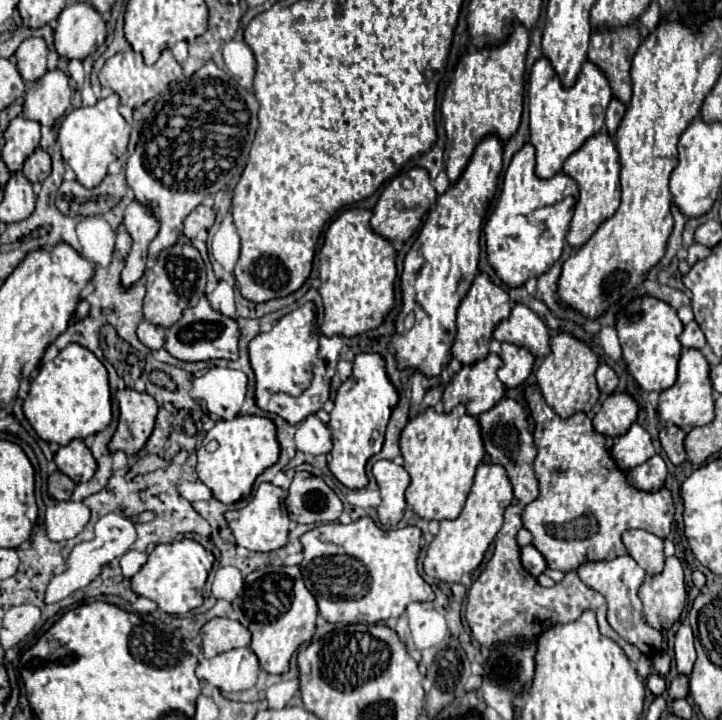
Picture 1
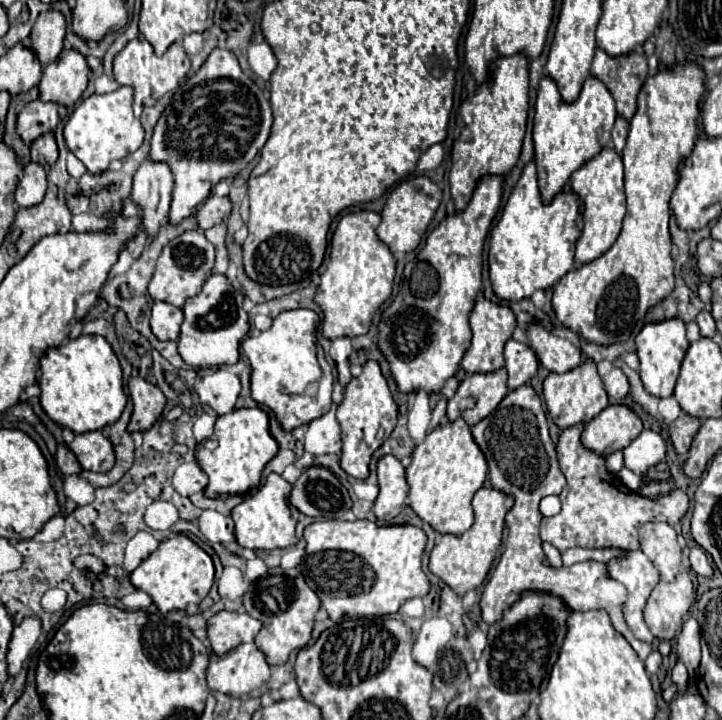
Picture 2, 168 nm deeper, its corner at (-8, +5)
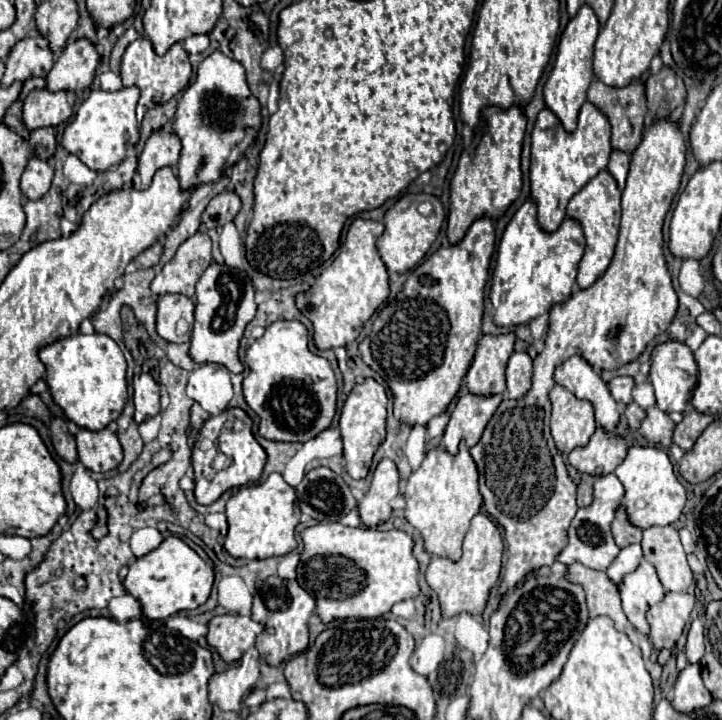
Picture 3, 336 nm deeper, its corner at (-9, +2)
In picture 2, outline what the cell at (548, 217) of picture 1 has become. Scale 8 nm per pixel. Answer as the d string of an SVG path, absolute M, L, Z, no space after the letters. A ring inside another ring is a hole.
M526 163L504 205L500 221L490 233L490 279L500 299L520 301L530 297L536 289L552 287L562 275L574 269L574 247L582 233L580 197L572 191L562 191L546 205L540 197L536 177L536 163Z

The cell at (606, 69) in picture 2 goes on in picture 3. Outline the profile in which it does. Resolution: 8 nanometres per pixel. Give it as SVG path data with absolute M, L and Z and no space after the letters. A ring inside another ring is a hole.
M595 80L589 86L587 102L591 102L595 108L599 108L607 116L607 120L611 124L613 150L633 154L637 144L641 144L641 132L643 132L643 122L645 122L645 114L647 114L645 112L645 88L643 88L643 84L633 82L625 88L609 88L609 86L601 84L599 80Z

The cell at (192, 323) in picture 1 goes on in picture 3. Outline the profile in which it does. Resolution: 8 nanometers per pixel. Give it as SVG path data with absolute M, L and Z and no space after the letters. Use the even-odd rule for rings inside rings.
M211 262L209 268L197 282L197 304L195 304L195 324L191 334L191 358L195 362L215 362L225 366L229 372L241 374L243 364L239 362L237 348L245 326L255 316L255 290L251 278L225 264Z

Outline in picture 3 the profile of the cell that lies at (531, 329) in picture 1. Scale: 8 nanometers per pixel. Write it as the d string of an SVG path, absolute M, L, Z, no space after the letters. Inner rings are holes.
M573 356L555 370L555 382L573 392L579 400L591 402L597 426L615 432L621 416L619 404L613 400L607 384L593 366L589 366L581 356Z

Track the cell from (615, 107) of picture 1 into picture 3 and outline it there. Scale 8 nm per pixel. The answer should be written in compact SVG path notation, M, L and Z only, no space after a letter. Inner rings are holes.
M613 152L607 170L615 178L619 190L623 190L625 188L625 180L627 180L627 172L629 172L629 156L625 152Z

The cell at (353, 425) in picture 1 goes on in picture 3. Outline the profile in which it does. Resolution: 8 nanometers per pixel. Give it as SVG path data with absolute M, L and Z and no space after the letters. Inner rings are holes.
M367 378L365 382L357 384L351 394L347 396L341 418L339 418L339 430L343 436L343 460L345 470L351 478L365 478L371 466L371 458L379 444L385 440L385 418L387 418L387 394L381 384L377 384L373 378Z

